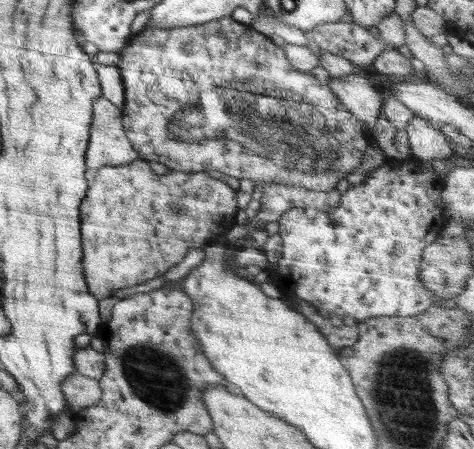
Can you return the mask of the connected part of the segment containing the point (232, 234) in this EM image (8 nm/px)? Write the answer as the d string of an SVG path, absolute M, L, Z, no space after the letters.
M266 183L259 199L260 208L252 220L245 225L235 224L225 235L229 243L236 242L251 230L262 230L268 222L278 220L293 208L312 207L324 211L326 215L339 205L341 194L338 189L328 192L308 190L300 185Z

